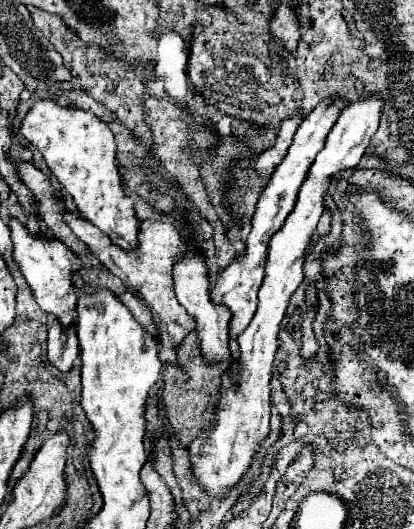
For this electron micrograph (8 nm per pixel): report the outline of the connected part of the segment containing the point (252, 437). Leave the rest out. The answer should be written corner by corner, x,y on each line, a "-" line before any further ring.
369,95
355,103
349,103
333,129
327,135
323,151
317,155
311,171
299,191
299,199
295,209
287,217
285,225
271,237
269,255
265,265
265,279
259,289
259,307
247,329
237,337
239,341
239,361
237,361
237,381
231,381
231,371
223,371
219,401
215,403
215,423
209,425
191,445
189,457
193,465
193,473
197,483
215,497
225,497
227,489
233,487
243,473
249,469
259,443
269,435
269,381
271,367
275,359
277,331
279,323
285,315
287,303
295,289
303,281
303,259
305,249
309,247
311,235
315,233
315,225
323,215
323,195
329,185
329,177
343,169
353,169
359,165
365,149
369,147
369,139
379,127
379,115
385,107
385,99
381,95

